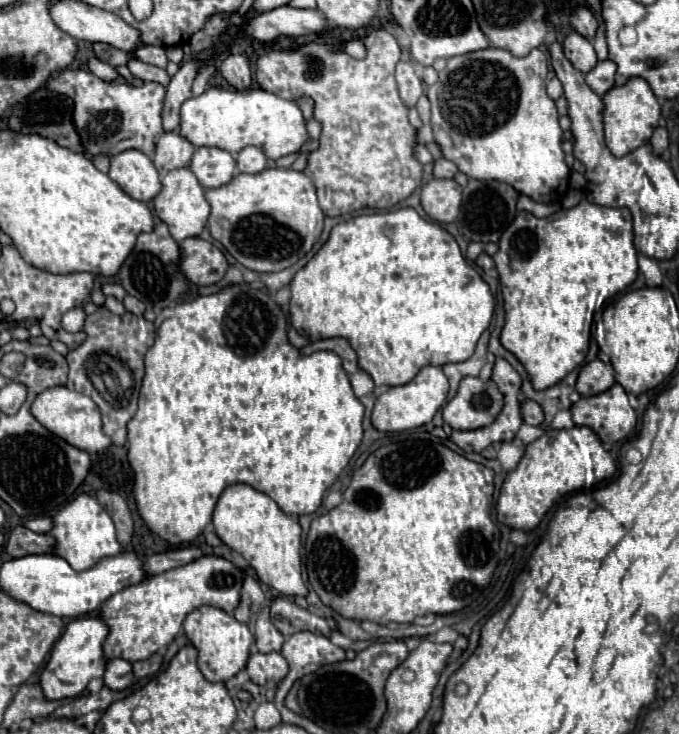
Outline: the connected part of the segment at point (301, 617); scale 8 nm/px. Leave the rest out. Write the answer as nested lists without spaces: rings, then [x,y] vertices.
[[[278,595],[272,599],[270,621],[284,637],[288,637],[290,633],[296,633],[296,631],[312,631],[314,635],[330,637],[332,631],[338,631],[338,623],[334,617],[314,615],[308,609],[298,607],[286,595]]]

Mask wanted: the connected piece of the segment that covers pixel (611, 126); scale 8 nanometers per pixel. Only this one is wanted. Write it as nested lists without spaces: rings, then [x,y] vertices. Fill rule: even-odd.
[[[642,77],[630,79],[622,87],[610,89],[610,93],[606,93],[606,97],[602,101],[604,101],[606,145],[616,157],[622,157],[622,155],[638,149],[640,145],[644,145],[652,137],[652,131],[658,127],[660,103],[658,103],[656,95],[652,93],[648,81],[644,81]],[[630,145],[632,145],[632,149],[630,149]]]

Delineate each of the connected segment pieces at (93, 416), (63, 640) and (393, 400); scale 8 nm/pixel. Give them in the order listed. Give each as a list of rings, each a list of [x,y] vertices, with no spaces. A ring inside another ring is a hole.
[[[50,387],[50,389],[42,391],[32,403],[32,415],[50,433],[62,437],[66,443],[70,443],[82,451],[100,453],[112,445],[110,437],[102,429],[102,415],[100,415],[98,405],[90,397],[86,397],[78,391],[70,391],[68,387]]]
[[[96,617],[74,619],[66,625],[62,637],[56,641],[52,649],[52,657],[48,659],[48,665],[40,673],[40,685],[46,699],[56,701],[64,697],[76,697],[86,689],[92,677],[100,677],[104,673],[102,641],[106,635],[108,635],[108,627]]]
[[[428,365],[410,383],[400,387],[390,387],[386,393],[382,393],[376,399],[372,411],[372,425],[378,431],[406,431],[406,429],[426,425],[432,421],[436,411],[446,403],[446,397],[448,397],[448,379],[442,367]]]

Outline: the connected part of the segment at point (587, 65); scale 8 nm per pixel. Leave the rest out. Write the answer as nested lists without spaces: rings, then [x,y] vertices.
[[[576,31],[566,35],[566,39],[564,39],[564,55],[582,73],[588,73],[598,63],[596,53],[592,49],[592,43],[586,37],[582,37],[580,33],[576,33]]]

